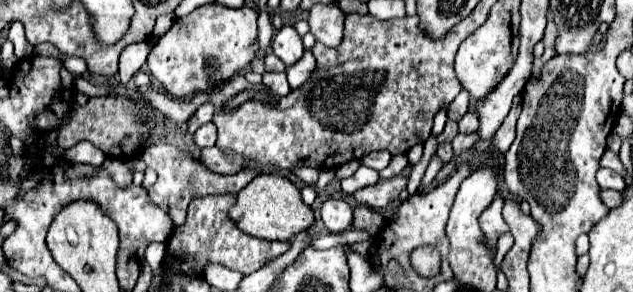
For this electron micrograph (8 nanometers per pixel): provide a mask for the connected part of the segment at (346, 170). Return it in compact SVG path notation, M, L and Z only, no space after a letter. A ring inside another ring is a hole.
M353 160L337 167L335 170L335 175L339 180L343 180L350 177L355 173L355 171L361 166L360 160Z

